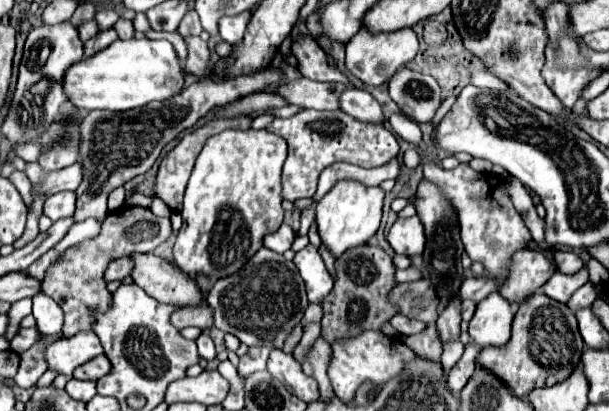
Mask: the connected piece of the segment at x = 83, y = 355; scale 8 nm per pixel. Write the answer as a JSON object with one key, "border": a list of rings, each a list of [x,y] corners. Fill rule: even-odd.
{"border":[[[79,332],[73,338],[61,338],[43,348],[49,370],[63,376],[73,376],[73,370],[93,360],[103,352],[99,338],[93,332]]]}

